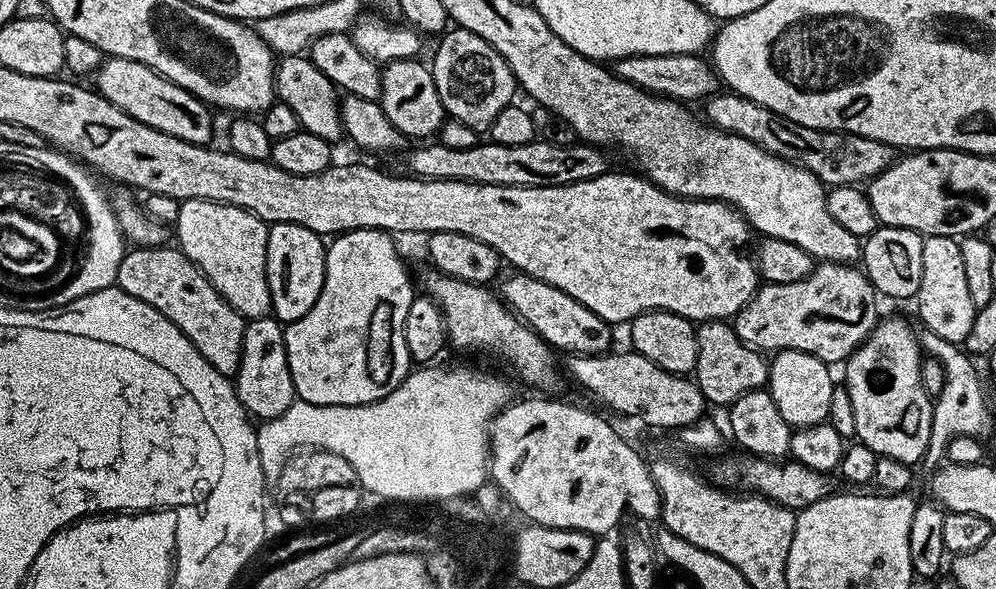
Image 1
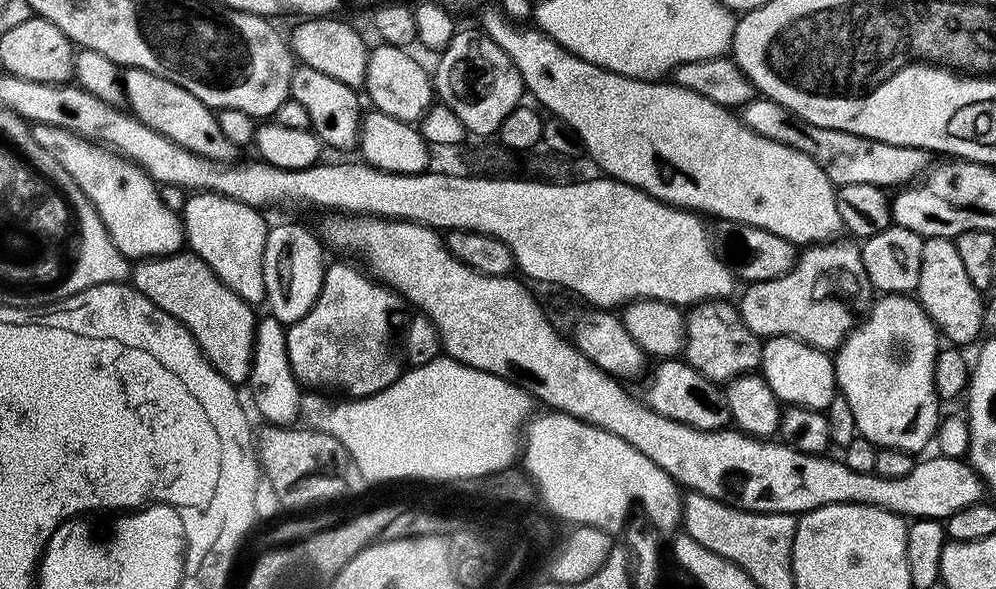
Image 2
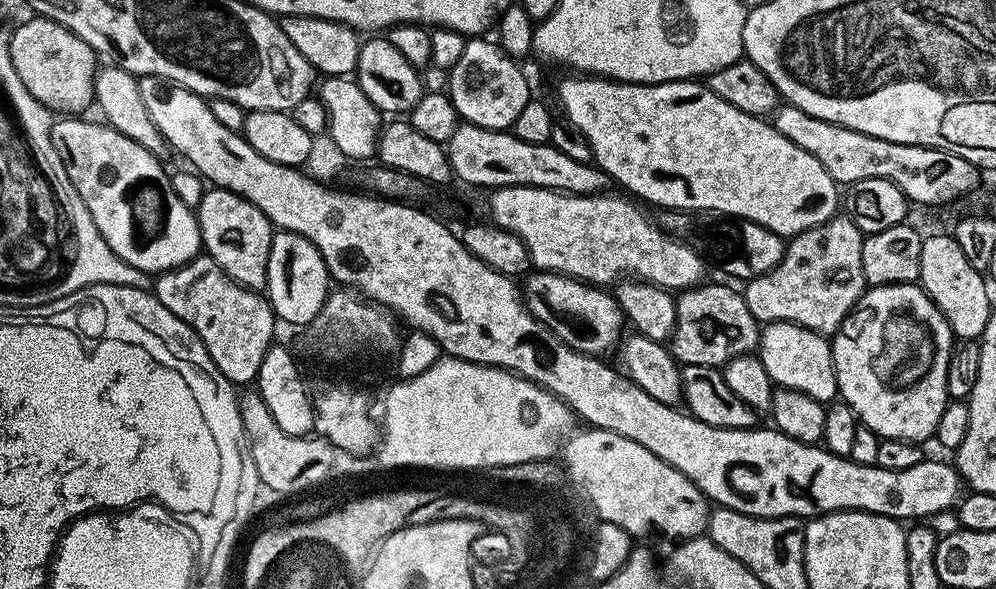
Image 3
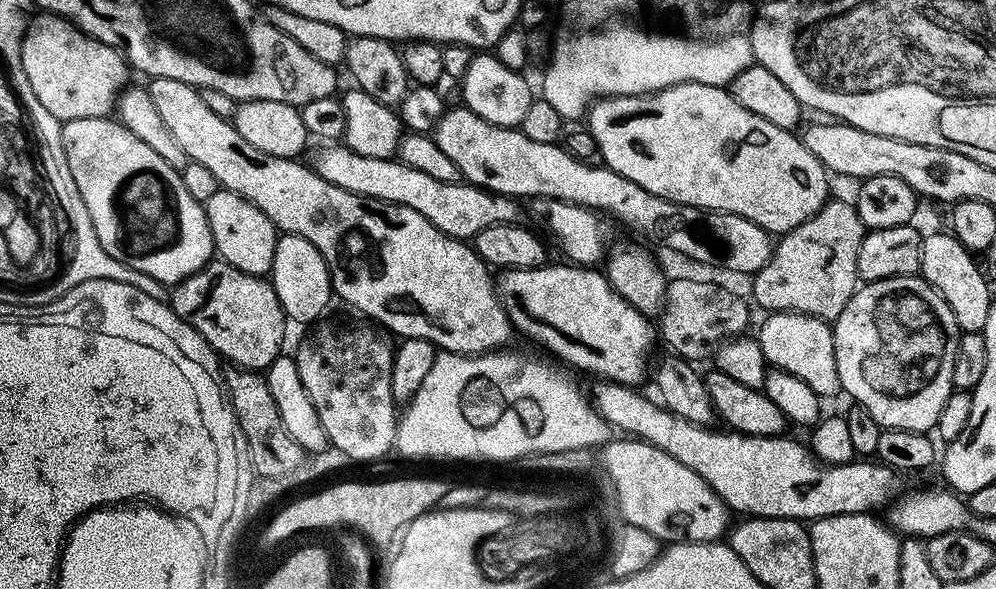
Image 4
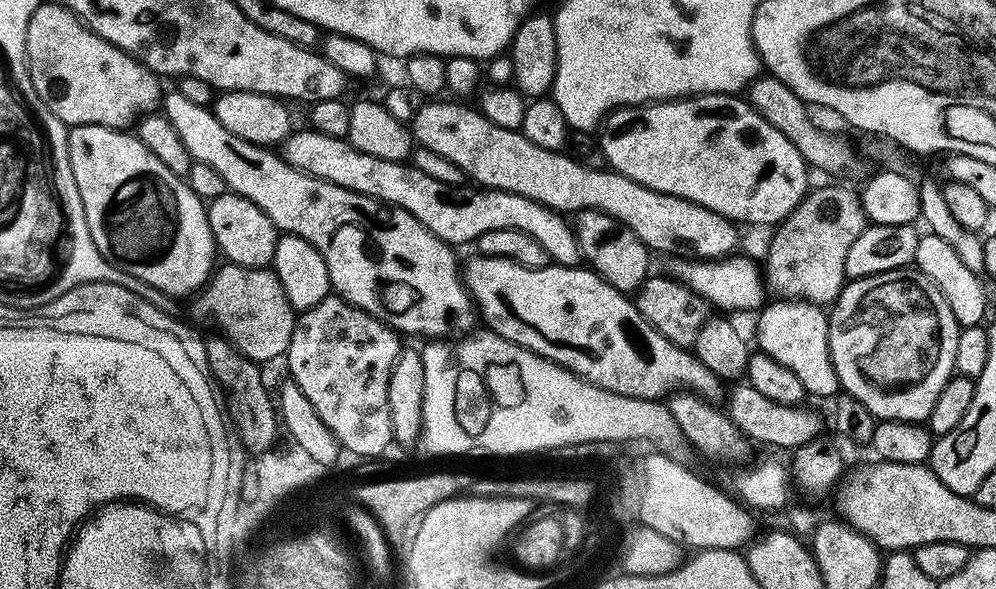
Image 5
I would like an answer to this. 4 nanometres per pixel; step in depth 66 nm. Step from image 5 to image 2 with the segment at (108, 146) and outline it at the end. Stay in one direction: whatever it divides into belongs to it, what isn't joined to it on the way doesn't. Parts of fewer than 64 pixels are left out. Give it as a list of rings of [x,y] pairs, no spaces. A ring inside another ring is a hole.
[[[32,124],[32,137],[46,154],[53,156],[74,178],[74,182],[90,198],[94,210],[102,218],[114,246],[129,261],[139,262],[157,256],[171,256],[185,247],[186,237],[181,213],[170,210],[166,202],[162,202],[160,188],[145,172],[135,164],[113,154],[103,146],[73,136],[71,132],[63,132],[49,124]]]

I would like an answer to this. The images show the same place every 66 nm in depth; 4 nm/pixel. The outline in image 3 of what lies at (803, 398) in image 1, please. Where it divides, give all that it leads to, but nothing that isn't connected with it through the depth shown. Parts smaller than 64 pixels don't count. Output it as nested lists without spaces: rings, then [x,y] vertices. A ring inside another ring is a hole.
[[[781,320],[776,324],[765,324],[760,334],[758,355],[773,385],[798,390],[821,402],[832,402],[837,399],[832,345],[820,333]]]

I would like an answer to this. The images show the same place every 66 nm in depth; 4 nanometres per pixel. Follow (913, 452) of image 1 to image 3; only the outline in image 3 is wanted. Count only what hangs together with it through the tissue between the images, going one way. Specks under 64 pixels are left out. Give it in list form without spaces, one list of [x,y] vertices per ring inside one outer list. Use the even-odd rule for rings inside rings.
[[[919,283],[869,287],[830,343],[839,399],[852,407],[852,413],[863,427],[881,440],[925,442],[935,437],[944,407],[950,403],[946,370],[950,366],[954,337],[942,310],[934,306]]]

